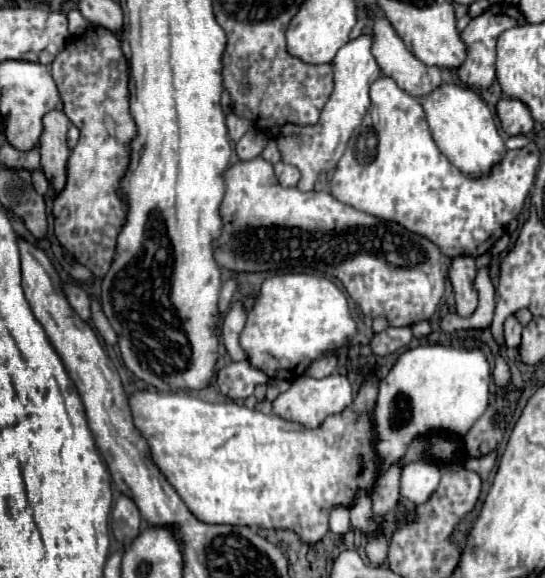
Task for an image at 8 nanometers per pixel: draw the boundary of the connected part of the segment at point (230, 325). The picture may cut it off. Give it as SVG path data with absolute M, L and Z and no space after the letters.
M233 303L231 309L225 313L223 319L223 343L227 347L227 353L231 355L233 361L245 361L247 355L239 345L239 333L245 327L245 311L243 311L243 303Z

